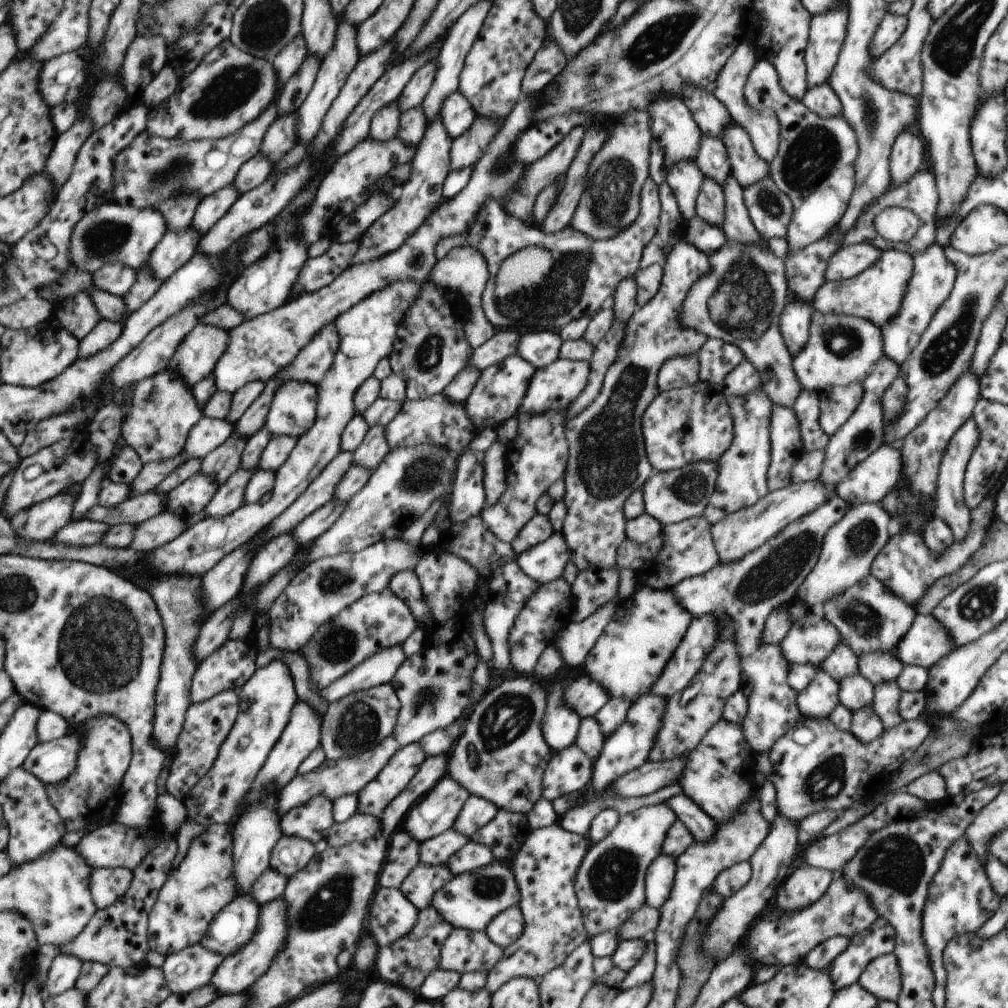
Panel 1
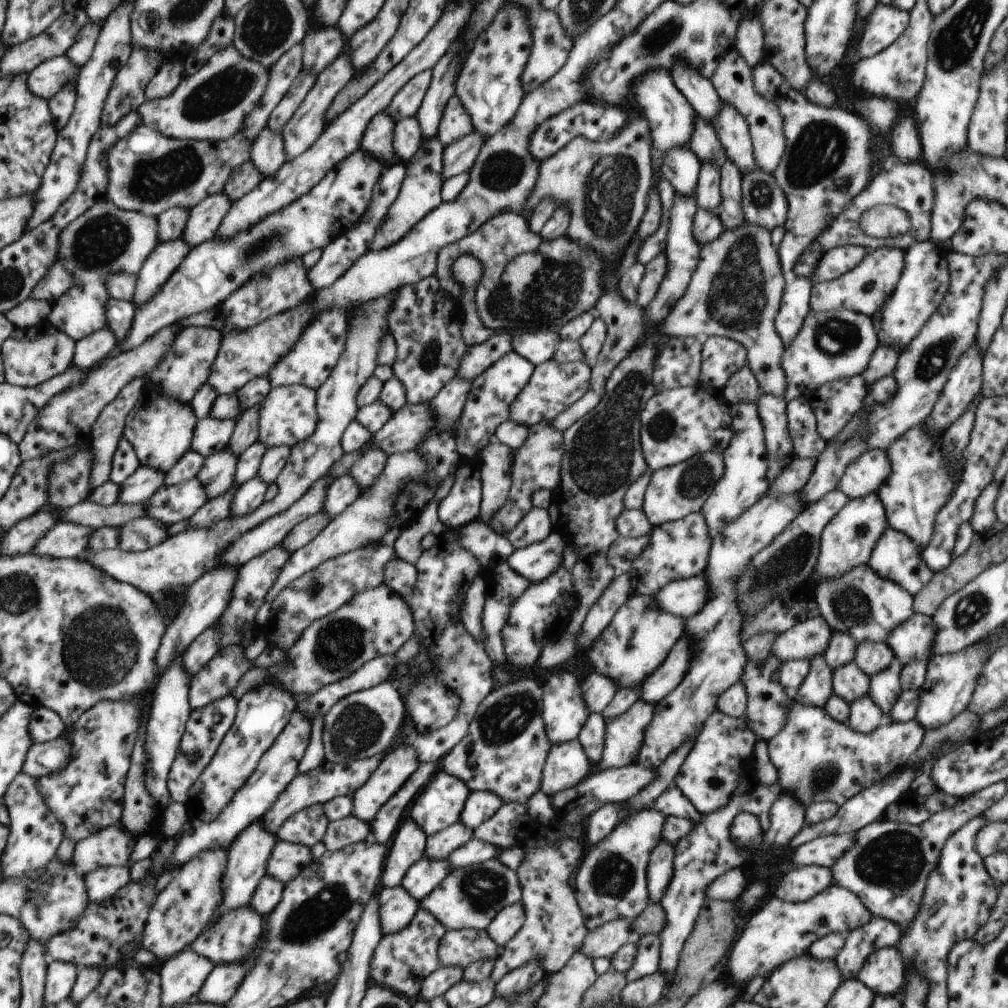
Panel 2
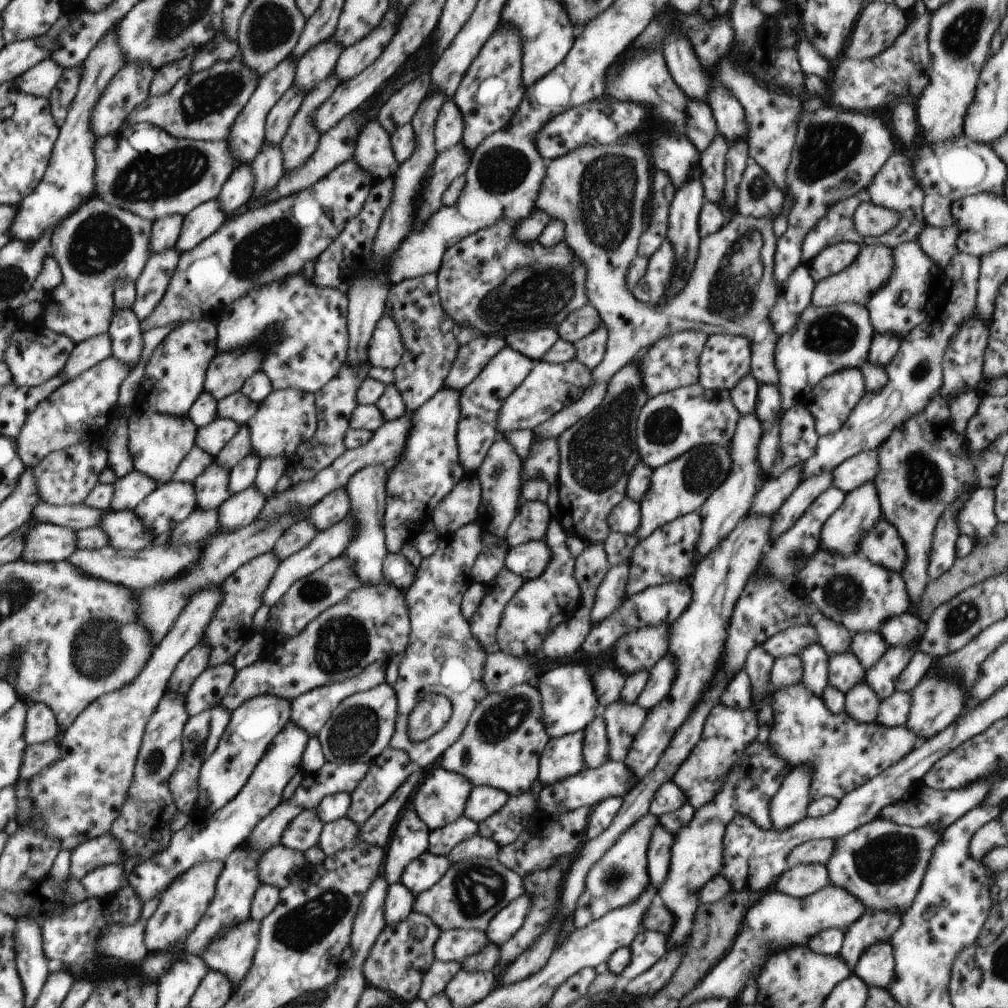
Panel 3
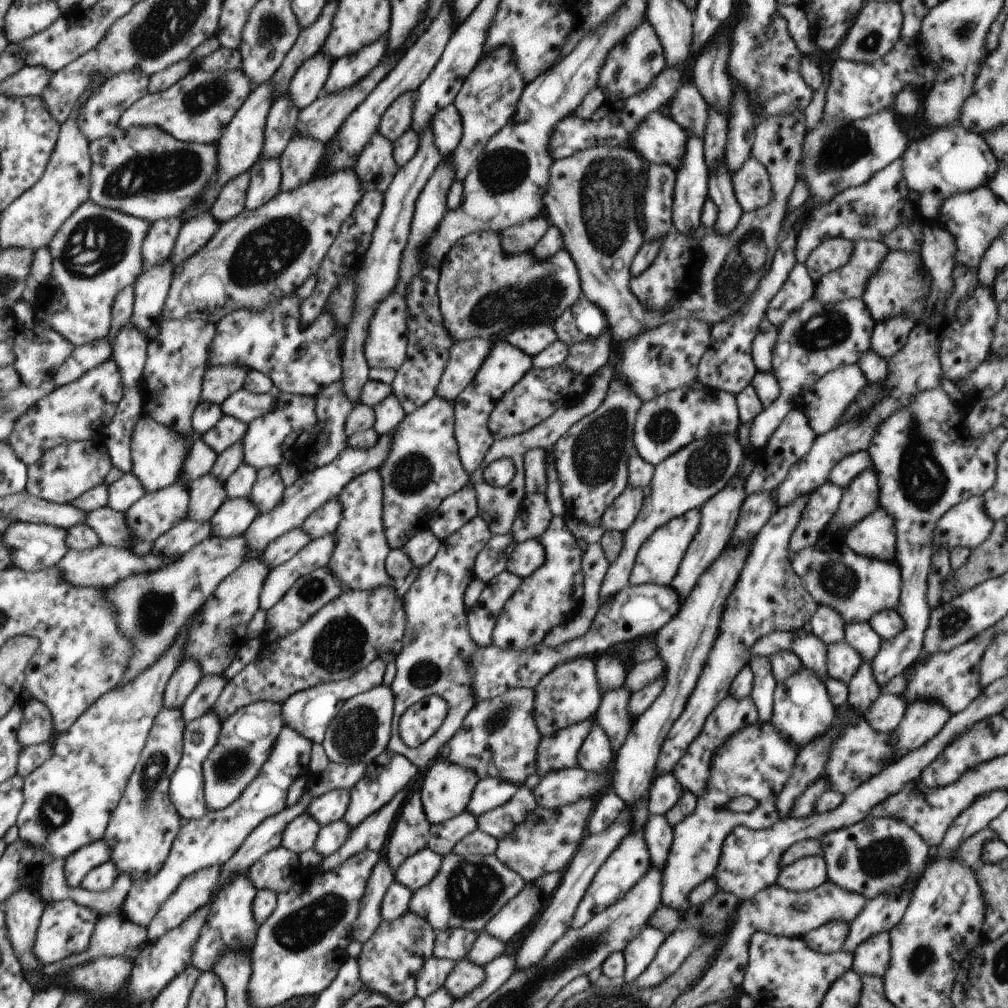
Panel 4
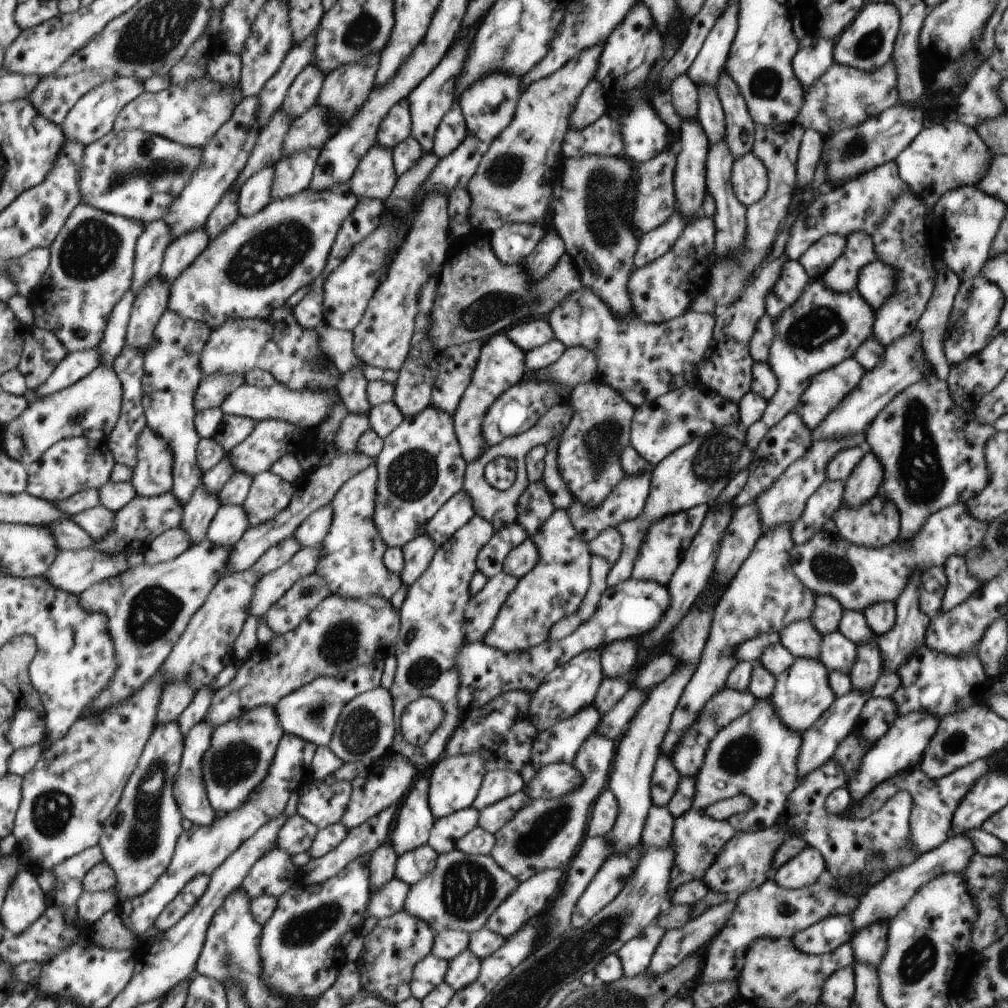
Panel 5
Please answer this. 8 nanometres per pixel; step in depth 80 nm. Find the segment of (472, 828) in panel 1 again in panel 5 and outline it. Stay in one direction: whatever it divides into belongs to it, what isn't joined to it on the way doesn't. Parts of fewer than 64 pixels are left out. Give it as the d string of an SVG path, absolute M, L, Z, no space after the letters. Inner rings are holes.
M506 768L488 771L472 807L482 811L486 806L490 806L506 796L521 792L524 784L521 772L512 772Z

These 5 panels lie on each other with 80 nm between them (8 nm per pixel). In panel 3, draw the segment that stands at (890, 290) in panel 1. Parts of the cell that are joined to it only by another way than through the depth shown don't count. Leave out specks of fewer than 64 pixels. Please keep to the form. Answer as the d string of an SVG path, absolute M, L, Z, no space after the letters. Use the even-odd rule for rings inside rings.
M864 244L856 260L842 272L815 283L811 304L816 306L832 306L840 303L860 304L867 308L868 301L884 285L893 274L895 262L893 249L883 244Z

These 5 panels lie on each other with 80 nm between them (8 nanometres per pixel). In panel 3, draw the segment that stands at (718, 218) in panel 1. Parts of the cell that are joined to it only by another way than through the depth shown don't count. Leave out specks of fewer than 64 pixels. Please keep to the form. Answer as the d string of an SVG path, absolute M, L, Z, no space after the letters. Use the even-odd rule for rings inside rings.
M719 133L712 144L701 152L699 169L701 170L701 183L705 200L718 204L723 200L725 185L725 160L728 152L728 141Z

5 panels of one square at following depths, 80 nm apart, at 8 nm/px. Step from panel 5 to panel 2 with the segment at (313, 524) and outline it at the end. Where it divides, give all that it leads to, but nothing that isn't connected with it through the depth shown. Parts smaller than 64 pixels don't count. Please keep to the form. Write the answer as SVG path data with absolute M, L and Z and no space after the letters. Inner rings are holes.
M344 474L330 484L326 490L326 502L320 512L326 512L330 520L340 516L356 498L360 495L356 480L352 480L350 474Z

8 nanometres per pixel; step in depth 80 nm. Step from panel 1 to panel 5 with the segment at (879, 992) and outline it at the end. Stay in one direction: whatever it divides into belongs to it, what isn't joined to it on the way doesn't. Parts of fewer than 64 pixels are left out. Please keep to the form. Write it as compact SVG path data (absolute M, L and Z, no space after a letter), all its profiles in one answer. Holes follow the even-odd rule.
M888 921L874 922L860 932L855 932L849 941L855 962L864 962L878 967L887 948Z

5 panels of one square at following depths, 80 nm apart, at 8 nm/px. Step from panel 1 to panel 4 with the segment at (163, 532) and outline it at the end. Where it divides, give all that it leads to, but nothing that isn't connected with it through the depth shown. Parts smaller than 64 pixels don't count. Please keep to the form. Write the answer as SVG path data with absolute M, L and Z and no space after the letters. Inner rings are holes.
M108 506L98 508L96 511L87 513L87 520L83 523L86 526L90 526L99 540L107 546L114 546L115 548L132 548L132 530L128 528L126 524L126 513L113 510Z

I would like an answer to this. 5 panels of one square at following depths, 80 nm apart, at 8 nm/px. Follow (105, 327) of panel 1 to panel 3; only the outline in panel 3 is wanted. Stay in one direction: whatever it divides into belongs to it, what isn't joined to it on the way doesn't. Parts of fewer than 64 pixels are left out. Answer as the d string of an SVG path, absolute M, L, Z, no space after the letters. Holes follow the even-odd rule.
M109 334L94 336L94 338L84 340L83 343L75 346L58 376L62 376L64 382L70 382L70 380L75 380L80 374L93 368L96 364L100 364L110 356L113 354Z

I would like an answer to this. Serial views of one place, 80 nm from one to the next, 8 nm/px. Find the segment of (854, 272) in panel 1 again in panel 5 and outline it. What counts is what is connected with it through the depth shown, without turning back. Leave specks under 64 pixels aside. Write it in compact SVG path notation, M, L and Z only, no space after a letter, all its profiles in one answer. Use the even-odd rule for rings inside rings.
M838 234L822 236L810 246L798 261L810 278L823 278L828 268L842 256L846 248L846 237Z

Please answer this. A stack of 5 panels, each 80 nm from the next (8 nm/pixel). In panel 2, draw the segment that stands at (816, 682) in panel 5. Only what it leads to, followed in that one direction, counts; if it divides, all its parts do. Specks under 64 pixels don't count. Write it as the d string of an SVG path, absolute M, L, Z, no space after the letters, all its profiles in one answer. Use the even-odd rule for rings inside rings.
M795 698L790 702L788 718L784 724L786 726L774 738L767 741L768 752L772 764L778 771L777 782L780 782L782 791L792 792L806 809L821 801L832 802L840 807L846 800L850 800L852 796L862 792L864 788L870 788L878 780L888 778L894 772L900 772L906 764L911 763L926 732L914 719L908 722L885 721L874 732L867 734L856 732L847 723L837 722L832 716L828 716L820 706L798 704L798 700Z

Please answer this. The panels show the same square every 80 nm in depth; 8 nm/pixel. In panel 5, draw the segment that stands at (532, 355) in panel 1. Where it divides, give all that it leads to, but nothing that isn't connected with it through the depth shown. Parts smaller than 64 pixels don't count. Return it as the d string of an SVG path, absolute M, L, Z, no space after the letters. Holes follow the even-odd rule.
M542 318L515 325L506 334L512 343L524 353L539 348L554 339L552 328Z

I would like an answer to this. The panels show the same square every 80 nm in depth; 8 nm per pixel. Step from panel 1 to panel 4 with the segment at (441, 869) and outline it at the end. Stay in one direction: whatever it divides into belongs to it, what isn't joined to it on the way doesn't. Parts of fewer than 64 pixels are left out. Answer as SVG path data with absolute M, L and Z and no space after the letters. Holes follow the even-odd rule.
M427 847L408 856L396 870L395 881L410 888L411 892L423 888L438 874L442 857Z

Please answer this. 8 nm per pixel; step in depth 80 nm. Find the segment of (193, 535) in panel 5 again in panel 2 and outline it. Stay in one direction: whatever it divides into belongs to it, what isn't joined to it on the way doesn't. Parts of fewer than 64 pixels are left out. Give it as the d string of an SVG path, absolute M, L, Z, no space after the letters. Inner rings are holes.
M226 447L216 454L206 457L202 470L197 475L200 484L206 490L206 498L218 498L228 492L235 484L235 473L238 471L238 458Z

